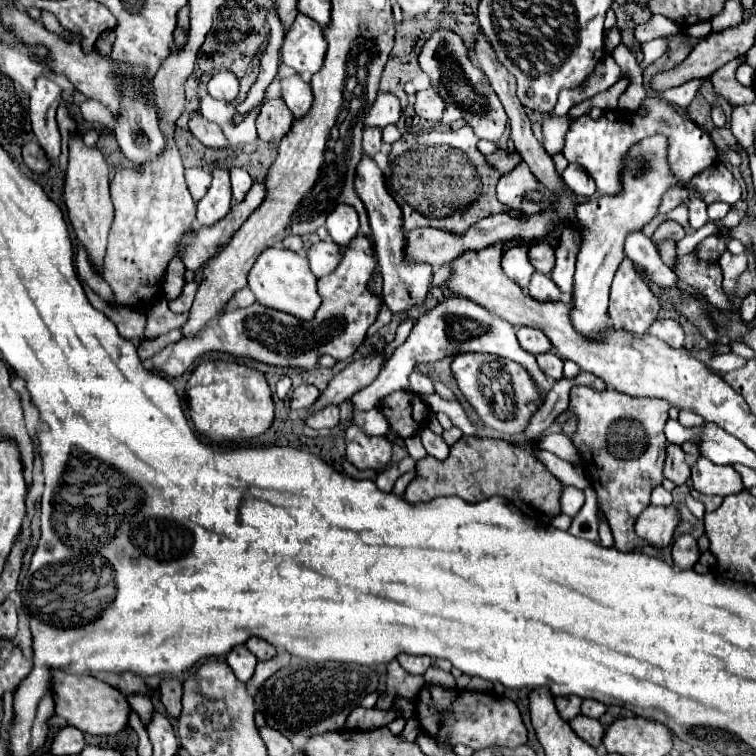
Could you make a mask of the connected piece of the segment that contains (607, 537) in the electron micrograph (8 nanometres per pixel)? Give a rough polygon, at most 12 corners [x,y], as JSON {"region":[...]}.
{"region":[[607,521],[598,522],[602,546],[614,546],[614,539]]}

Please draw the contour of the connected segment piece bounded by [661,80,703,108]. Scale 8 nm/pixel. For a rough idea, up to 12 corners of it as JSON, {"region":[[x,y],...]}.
{"region":[[703,80],[689,82],[661,92],[665,100],[687,108]]}

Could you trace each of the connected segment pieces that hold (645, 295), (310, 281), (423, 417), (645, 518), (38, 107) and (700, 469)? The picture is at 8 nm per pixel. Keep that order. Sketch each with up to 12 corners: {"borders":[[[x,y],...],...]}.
{"borders":[[[629,258],[609,294],[613,328],[641,338],[659,304]],[[268,248],[249,270],[259,304],[313,320],[321,304],[307,258]],[[409,390],[391,392],[377,408],[403,440],[427,428],[429,408]],[[647,506],[635,522],[639,538],[655,548],[673,542],[677,510]],[[45,74],[31,90],[31,128],[47,160],[61,152],[63,90]],[[703,456],[691,466],[691,484],[701,494],[745,490],[733,466]]]}

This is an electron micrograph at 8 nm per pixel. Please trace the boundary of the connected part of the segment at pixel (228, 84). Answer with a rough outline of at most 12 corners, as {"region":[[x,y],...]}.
{"region":[[217,72],[207,88],[215,100],[235,100],[239,80]]}

